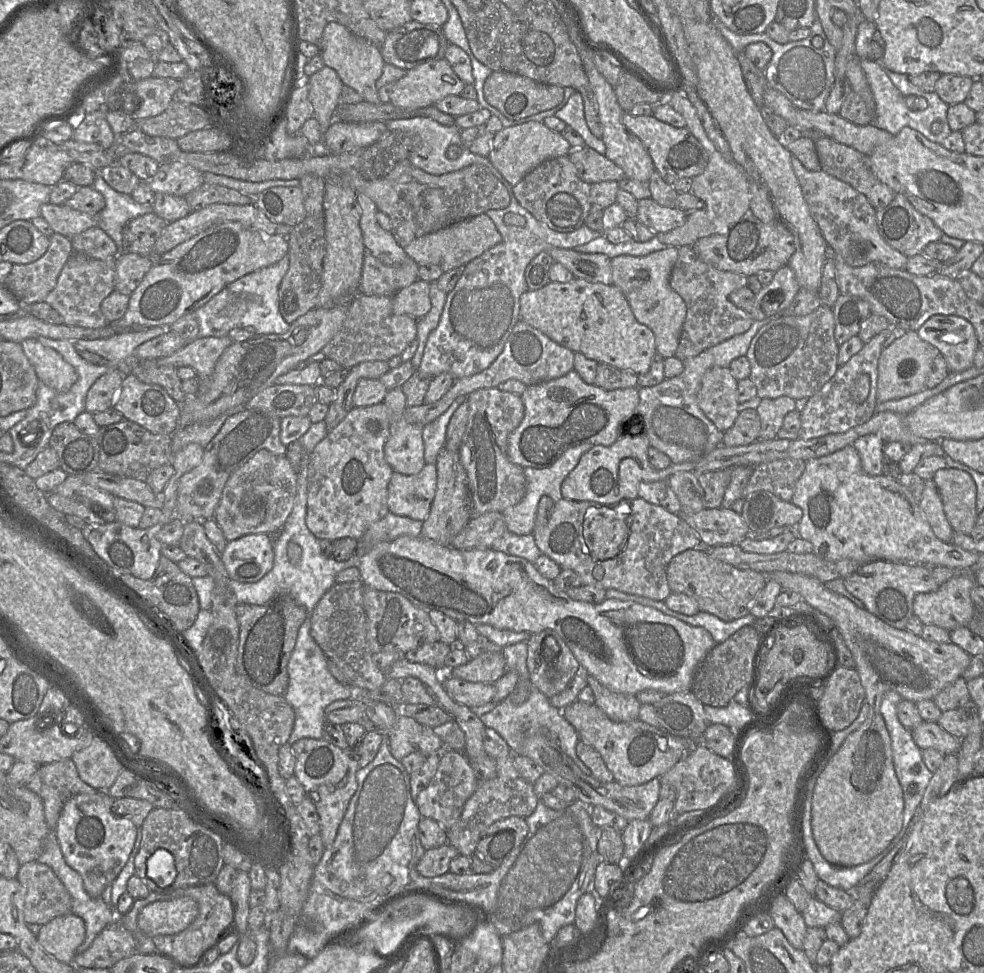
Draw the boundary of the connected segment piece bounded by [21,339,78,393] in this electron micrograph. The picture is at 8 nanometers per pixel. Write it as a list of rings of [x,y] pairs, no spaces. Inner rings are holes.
[[[26,339],[21,346],[39,382],[61,393],[67,392],[76,382],[76,370],[54,349],[42,345],[37,339]]]

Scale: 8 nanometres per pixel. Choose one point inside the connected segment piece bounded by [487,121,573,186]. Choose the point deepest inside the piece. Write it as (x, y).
(515, 151)

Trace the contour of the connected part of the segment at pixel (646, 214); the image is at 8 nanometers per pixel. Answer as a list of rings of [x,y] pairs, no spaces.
[[[651,197],[638,200],[635,219],[655,233],[666,233],[684,225],[687,213],[658,204]]]

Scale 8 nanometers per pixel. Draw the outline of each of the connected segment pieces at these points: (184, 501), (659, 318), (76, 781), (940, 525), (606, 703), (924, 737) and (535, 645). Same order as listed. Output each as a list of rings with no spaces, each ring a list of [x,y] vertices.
[[[243,409],[229,416],[204,448],[200,464],[180,478],[176,517],[184,523],[213,519],[224,486],[234,471],[262,449],[279,456],[286,455],[287,446],[280,440],[280,426],[279,417],[261,410]]]
[[[668,246],[645,256],[620,255],[610,262],[613,285],[622,291],[637,321],[652,330],[656,353],[664,359],[675,356],[687,313],[685,301],[669,284],[678,248]]]
[[[71,758],[41,765],[25,786],[42,799],[45,821],[51,831],[55,830],[61,811],[70,798],[98,792],[80,779]]]
[[[932,480],[925,481],[919,506],[935,536],[945,543],[951,543],[954,531],[946,518],[941,496]]]
[[[590,675],[587,676],[587,684],[594,693],[595,705],[612,721],[632,722],[638,719],[641,703],[636,695],[614,692]]]
[[[922,721],[911,730],[911,735],[921,750],[934,748],[944,755],[959,751],[961,740],[941,728],[937,722]]]
[[[551,629],[531,634],[526,643],[529,680],[548,699],[562,692],[582,670],[564,640]]]

